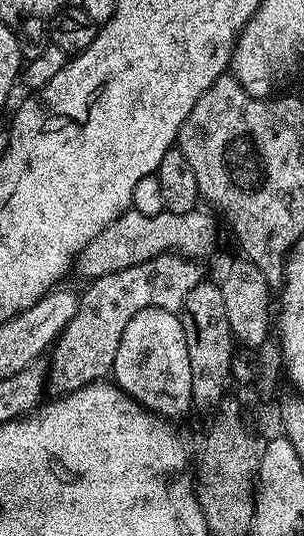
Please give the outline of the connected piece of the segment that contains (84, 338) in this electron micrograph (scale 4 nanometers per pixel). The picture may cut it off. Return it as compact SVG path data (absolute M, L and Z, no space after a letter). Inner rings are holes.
M108 275L95 277L87 285L90 286L86 290L81 290L76 315L72 315L72 319L52 345L54 354L48 360L48 389L54 395L71 393L93 381L103 380L113 370L116 351L124 335L124 329L120 329L120 325L116 323L116 307L108 309Z

